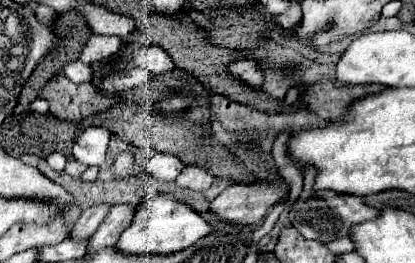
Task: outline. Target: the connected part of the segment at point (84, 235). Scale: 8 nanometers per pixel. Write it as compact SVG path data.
M96 205L96 207L90 207L88 211L82 211L80 219L72 229L74 241L86 241L88 237L92 237L108 211L110 211L110 205Z

